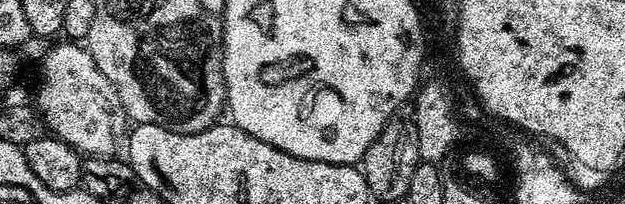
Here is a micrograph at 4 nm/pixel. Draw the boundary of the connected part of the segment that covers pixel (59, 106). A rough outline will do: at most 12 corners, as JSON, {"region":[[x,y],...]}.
{"region":[[74,41],[40,60],[37,110],[55,139],[106,157],[122,102]]}

